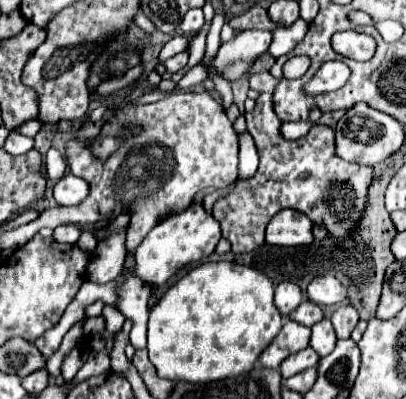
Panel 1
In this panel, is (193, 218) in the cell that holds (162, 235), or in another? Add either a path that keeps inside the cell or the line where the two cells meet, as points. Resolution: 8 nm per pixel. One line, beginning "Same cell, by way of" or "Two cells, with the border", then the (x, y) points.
Same cell, by way of (170, 238), (179, 223)

